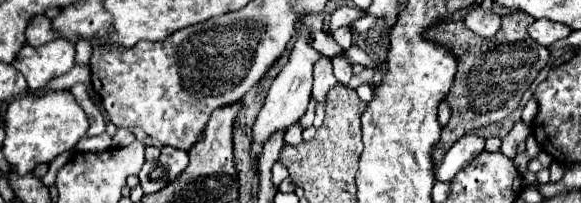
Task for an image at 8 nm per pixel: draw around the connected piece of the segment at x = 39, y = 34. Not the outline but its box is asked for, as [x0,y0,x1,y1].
[25,16,61,46]

